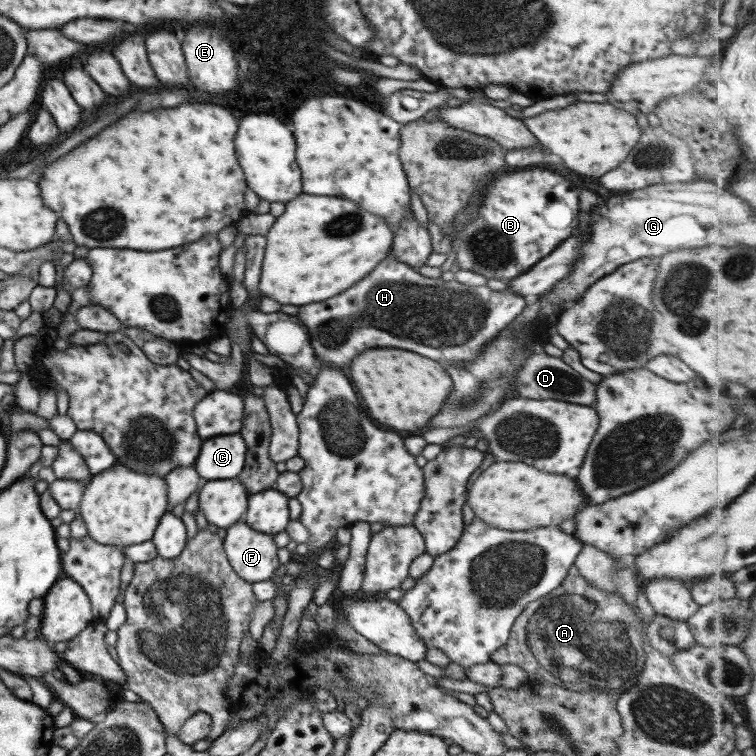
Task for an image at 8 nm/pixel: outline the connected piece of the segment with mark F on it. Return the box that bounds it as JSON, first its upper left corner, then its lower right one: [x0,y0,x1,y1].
[222,521,280,584]

